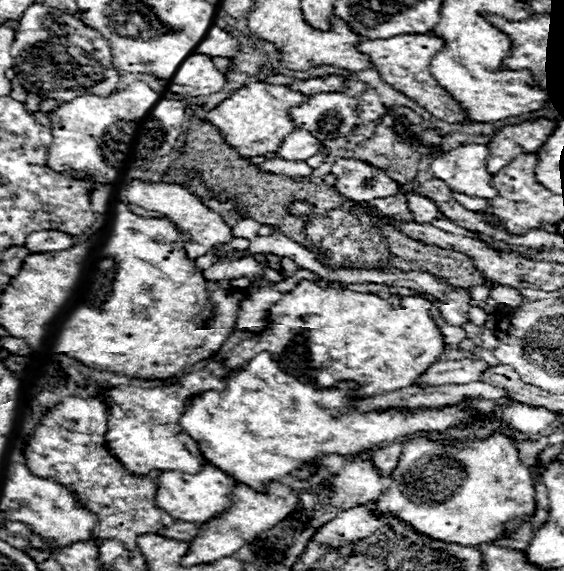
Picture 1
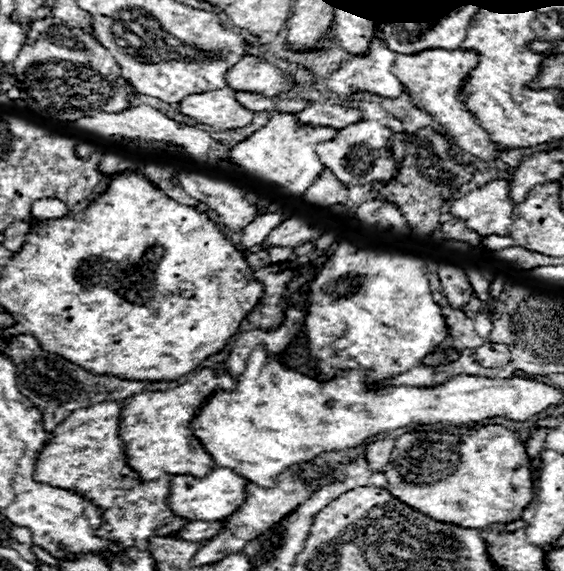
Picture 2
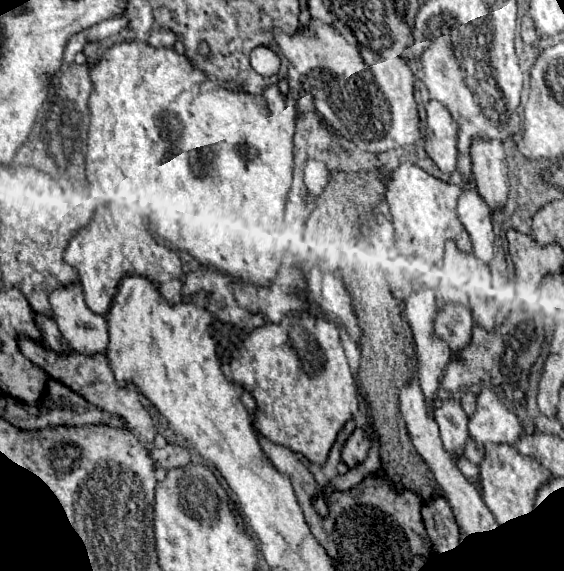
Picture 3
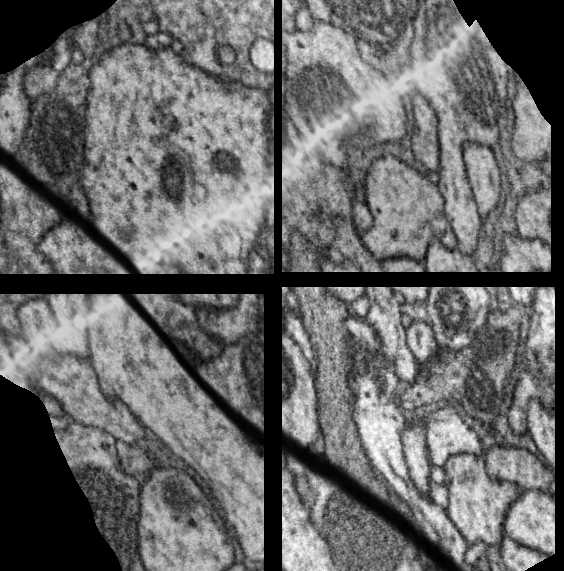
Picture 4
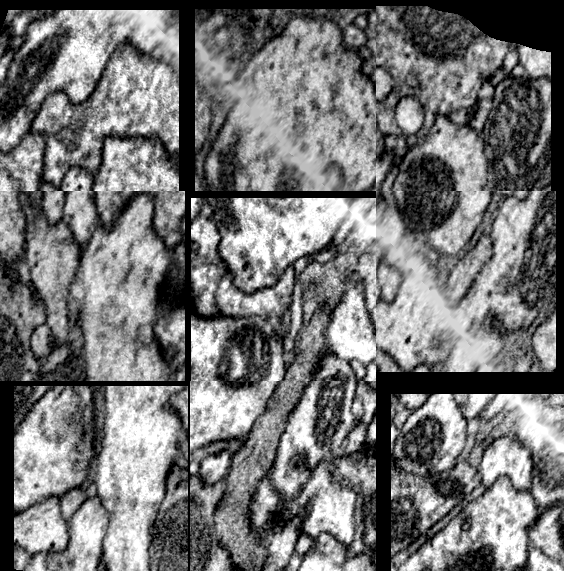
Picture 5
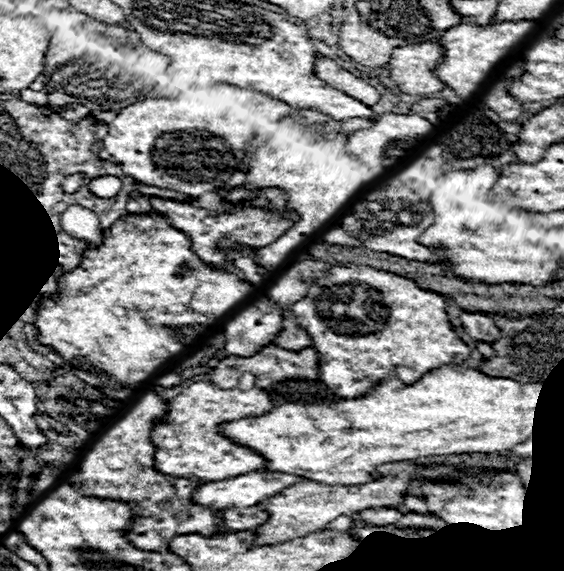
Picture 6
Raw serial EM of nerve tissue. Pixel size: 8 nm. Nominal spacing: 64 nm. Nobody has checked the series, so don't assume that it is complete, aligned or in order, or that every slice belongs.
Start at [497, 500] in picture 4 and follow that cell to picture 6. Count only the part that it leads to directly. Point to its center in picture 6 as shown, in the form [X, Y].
[560, 180]

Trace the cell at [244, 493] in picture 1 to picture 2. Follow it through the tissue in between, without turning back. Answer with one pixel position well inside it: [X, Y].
[262, 508]

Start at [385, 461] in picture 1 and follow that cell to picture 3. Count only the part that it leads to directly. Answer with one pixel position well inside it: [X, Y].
[174, 456]

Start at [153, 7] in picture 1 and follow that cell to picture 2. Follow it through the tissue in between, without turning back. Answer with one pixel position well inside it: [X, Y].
[164, 51]

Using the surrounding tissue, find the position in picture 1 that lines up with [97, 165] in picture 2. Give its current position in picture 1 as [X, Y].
[95, 201]

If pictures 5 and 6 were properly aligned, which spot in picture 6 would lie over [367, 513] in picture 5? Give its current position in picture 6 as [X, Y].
[461, 147]

